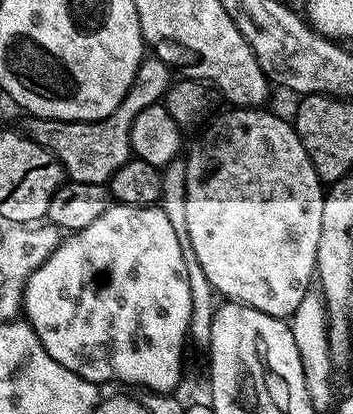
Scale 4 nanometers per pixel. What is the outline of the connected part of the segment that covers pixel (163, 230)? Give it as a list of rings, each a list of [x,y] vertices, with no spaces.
[[[110,203],[107,211],[103,211],[103,215],[99,215],[99,219],[95,219],[95,223],[70,232],[58,245],[57,250],[29,276],[25,284],[23,317],[34,329],[35,335],[39,337],[47,354],[63,367],[67,367],[68,371],[73,371],[83,379],[96,383],[126,381],[129,385],[142,385],[142,390],[145,391],[172,394],[176,390],[173,388],[181,381],[181,368],[185,365],[185,347],[187,348],[187,342],[190,340],[191,313],[191,288],[186,264],[183,261],[182,248],[179,247],[178,236],[160,204],[135,207],[134,205]]]

